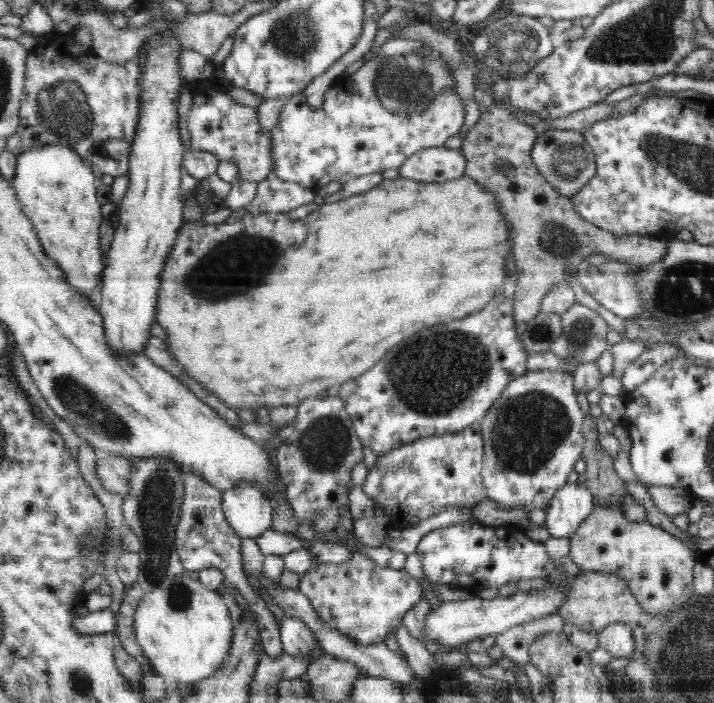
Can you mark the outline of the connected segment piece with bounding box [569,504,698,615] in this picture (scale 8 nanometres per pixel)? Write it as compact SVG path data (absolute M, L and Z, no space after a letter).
M594 506L569 539L569 556L581 571L605 572L622 577L648 615L673 613L695 594L693 574L698 562L696 552L658 526L647 521L628 521L620 507Z

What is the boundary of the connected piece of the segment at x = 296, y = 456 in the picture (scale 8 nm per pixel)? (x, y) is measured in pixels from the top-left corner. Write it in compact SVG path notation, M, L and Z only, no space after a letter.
M339 396L304 399L297 406L297 418L278 431L268 424L257 422L241 423L240 426L236 424L234 429L261 443L275 442L276 470L285 487L285 500L289 502L294 518L300 525L311 522L315 526L315 534L339 529L338 508L348 507L350 502L348 490L352 485L352 468L364 460L363 444L355 434L345 402Z

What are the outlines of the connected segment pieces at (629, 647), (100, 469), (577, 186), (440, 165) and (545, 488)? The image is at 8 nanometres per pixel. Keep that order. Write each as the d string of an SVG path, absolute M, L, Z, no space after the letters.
M623 622L609 624L597 634L599 647L613 658L630 658L634 654L635 638L632 629Z
M106 456L104 460L97 460L96 476L106 490L121 494L124 500L129 489L131 464L122 456Z
M541 128L531 157L547 181L565 197L574 196L597 171L596 155L582 133L572 130Z
M432 147L412 154L399 166L399 176L420 182L446 182L465 175L466 157L462 149Z
M526 370L522 376L518 376L518 378L511 380L511 382L506 385L500 398L494 401L492 408L487 412L487 416L480 421L482 426L482 440L484 443L484 460L481 477L483 478L483 483L486 487L489 499L496 501L500 508L513 508L514 510L526 510L527 512L547 508L554 493L567 483L568 474L574 470L574 464L580 460L585 443L583 429L585 418L585 415L582 413L582 408L578 404L578 401L576 401L572 373L550 370L536 370L536 372L530 372Z

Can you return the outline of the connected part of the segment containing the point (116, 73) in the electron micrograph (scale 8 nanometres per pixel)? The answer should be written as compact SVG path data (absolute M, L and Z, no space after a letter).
M55 34L45 38L28 51L18 129L7 138L7 149L18 155L26 150L32 150L34 146L57 144L79 154L80 158L91 166L97 178L106 174L114 177L127 175L128 158L136 136L138 118L142 112L140 60L146 52L146 44L136 56L123 65L104 61L92 46L80 45L75 39L65 38L64 35Z

